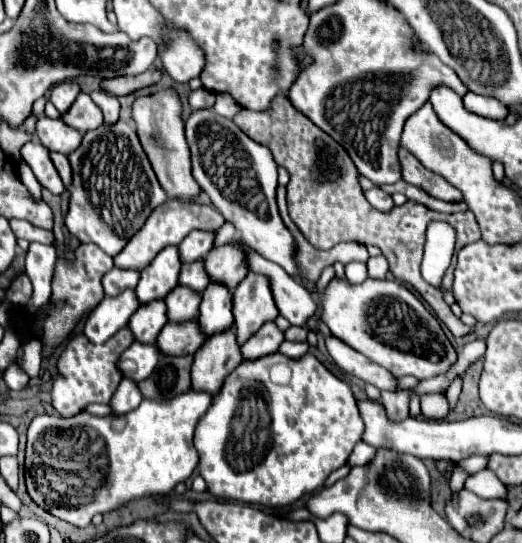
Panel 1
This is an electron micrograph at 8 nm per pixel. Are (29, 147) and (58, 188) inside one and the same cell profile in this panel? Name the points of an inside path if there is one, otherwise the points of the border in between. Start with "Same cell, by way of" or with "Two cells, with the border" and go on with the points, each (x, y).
Same cell, by way of (47, 184)

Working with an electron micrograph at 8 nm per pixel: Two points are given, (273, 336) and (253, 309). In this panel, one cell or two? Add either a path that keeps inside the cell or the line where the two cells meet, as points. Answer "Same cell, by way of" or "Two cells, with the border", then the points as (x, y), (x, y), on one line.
Two cells, with the border (241, 345), (244, 345), (244, 342), (252, 334), (260, 330), (266, 322), (276, 321)

